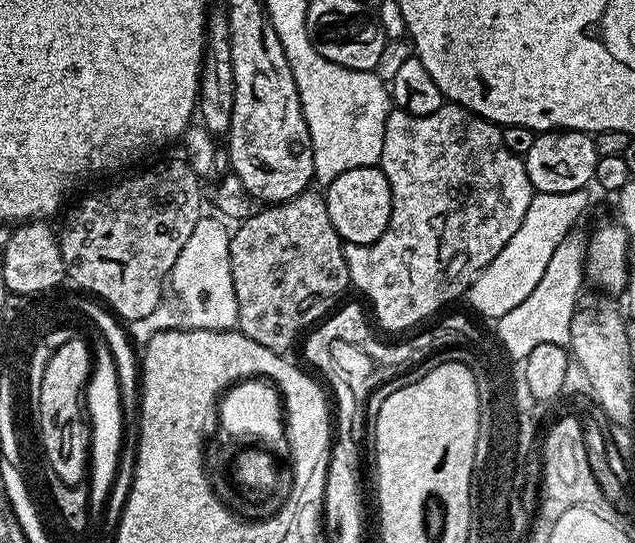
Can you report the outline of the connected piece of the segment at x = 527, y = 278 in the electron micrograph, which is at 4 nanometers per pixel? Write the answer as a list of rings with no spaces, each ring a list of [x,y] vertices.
[[[584,189],[569,193],[536,193],[526,211],[526,219],[522,219],[522,227],[518,227],[518,231],[514,231],[514,239],[510,239],[510,243],[506,243],[506,247],[502,247],[502,251],[498,251],[496,258],[482,270],[479,278],[472,282],[472,286],[469,287],[466,294],[466,301],[469,301],[482,316],[492,317],[491,319],[498,319],[502,315],[506,315],[506,311],[514,311],[514,307],[518,307],[518,303],[524,302],[526,295],[530,295],[530,291],[534,291],[534,287],[538,287],[538,279],[542,279],[542,274],[546,272],[546,267],[550,264],[550,258],[558,248],[558,243],[562,243],[562,239],[566,239],[569,231],[577,228],[576,220],[588,209],[586,194]]]

